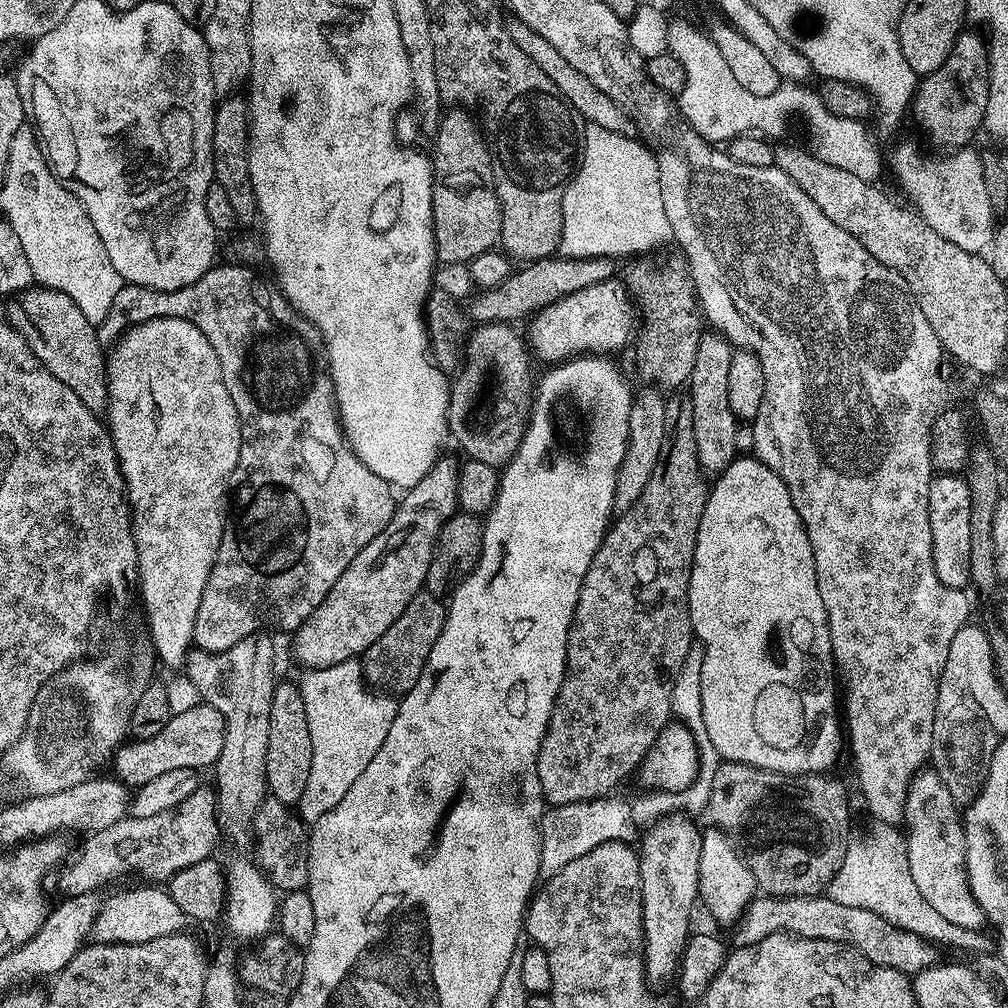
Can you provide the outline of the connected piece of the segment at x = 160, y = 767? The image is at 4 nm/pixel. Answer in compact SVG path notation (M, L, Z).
M201 703L194 710L182 710L182 714L171 715L166 726L154 738L125 742L114 753L116 764L115 779L129 789L141 788L146 782L158 778L158 774L167 774L170 770L194 768L211 769L218 754L222 754L224 741L224 719L214 706Z

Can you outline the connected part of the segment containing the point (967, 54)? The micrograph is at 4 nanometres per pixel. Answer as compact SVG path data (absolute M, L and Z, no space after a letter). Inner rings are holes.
M961 31L956 44L952 48L952 53L946 58L946 62L942 62L942 66L938 66L938 70L934 70L931 74L923 77L919 81L916 89L916 95L913 96L910 105L910 116L913 116L918 123L924 127L924 132L928 136L932 136L932 140L938 147L944 148L940 150L955 150L963 148L969 143L968 140L976 131L981 131L982 120L986 114L986 102L988 101L988 50L989 45L976 32Z

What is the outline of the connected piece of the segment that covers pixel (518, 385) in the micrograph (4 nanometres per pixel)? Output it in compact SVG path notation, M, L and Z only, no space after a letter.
M481 323L467 333L468 345L462 348L462 363L455 373L448 390L447 435L456 439L456 444L469 460L486 462L493 466L508 463L514 450L520 445L524 425L528 423L530 393L534 388L534 375L528 369L529 351L523 335L515 332L511 323Z

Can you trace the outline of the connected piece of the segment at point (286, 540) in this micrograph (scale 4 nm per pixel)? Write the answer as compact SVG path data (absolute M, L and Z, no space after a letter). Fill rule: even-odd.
M224 262L224 265L213 266L209 272L198 282L190 286L182 286L182 290L173 292L163 292L162 290L150 290L146 286L137 284L125 284L122 290L118 290L114 297L114 306L110 306L110 314L102 318L102 322L96 329L96 337L99 338L101 345L112 346L124 335L128 329L136 324L141 324L143 320L152 320L155 316L173 316L194 322L202 334L214 346L216 359L222 366L222 378L226 382L226 390L230 390L230 398L234 402L234 410L238 410L240 419L240 437L242 446L240 447L240 457L236 463L236 469L230 477L230 515L224 525L224 533L221 536L221 545L218 546L217 558L213 564L212 573L205 584L205 593L202 594L201 606L198 608L197 617L194 620L193 645L202 652L225 652L230 650L242 638L255 636L268 630L268 627L277 628L280 632L295 633L296 629L302 626L306 618L315 608L326 598L326 594L338 582L342 570L350 566L350 562L374 537L380 533L390 522L392 513L396 511L397 501L392 501L394 489L374 470L370 470L353 454L352 449L346 446L344 433L340 427L340 418L336 410L336 391L332 385L332 373L328 370L326 363L326 353L322 347L320 332L312 325L305 316L292 309L292 303L288 301L283 292L277 290L271 283L267 284L258 273L252 272L251 267L239 262ZM312 528L320 528L312 536Z

